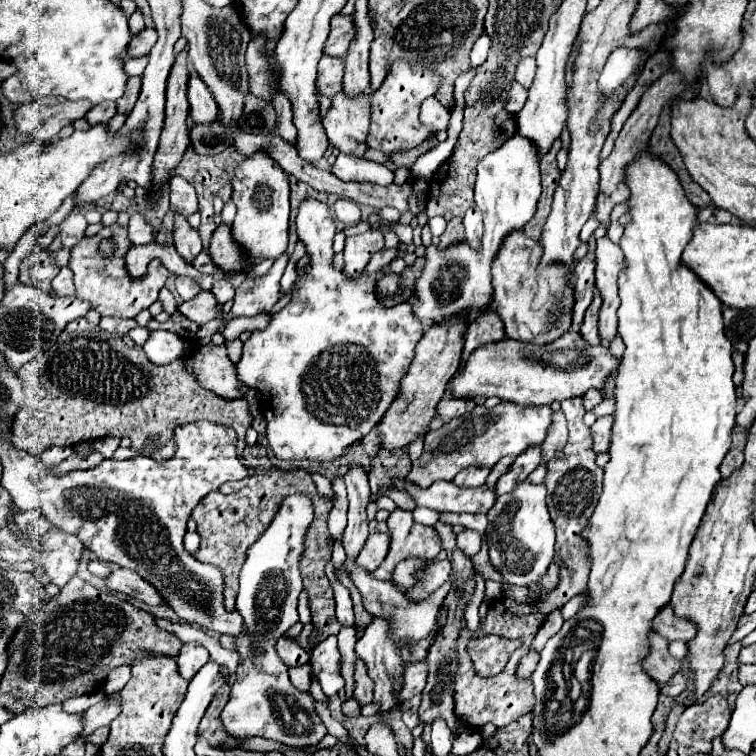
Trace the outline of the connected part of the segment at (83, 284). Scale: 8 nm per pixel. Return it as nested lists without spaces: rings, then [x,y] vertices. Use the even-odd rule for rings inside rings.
[[[114,223],[110,227],[104,227],[102,231],[98,231],[92,237],[84,237],[80,243],[76,243],[76,247],[70,249],[68,267],[74,273],[76,297],[82,299],[82,301],[92,303],[92,309],[98,311],[100,315],[136,317],[140,311],[148,309],[158,299],[158,291],[164,287],[164,283],[166,283],[166,279],[170,275],[160,259],[152,259],[142,277],[132,277],[128,273],[128,269],[126,269],[126,261],[124,261],[124,255],[128,253],[128,249],[132,249],[132,245],[134,243],[128,239],[128,229]],[[104,237],[114,237],[116,243],[118,243],[116,253],[114,253],[114,257],[110,261],[106,261],[106,259],[102,259],[98,255],[98,243]]]

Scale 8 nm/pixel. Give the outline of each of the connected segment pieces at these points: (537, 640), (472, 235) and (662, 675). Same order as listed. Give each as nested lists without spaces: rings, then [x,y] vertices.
[[[558,608],[554,613],[548,615],[548,619],[544,621],[544,625],[542,625],[540,631],[536,633],[536,637],[534,637],[534,641],[532,641],[532,649],[534,649],[536,653],[540,653],[540,651],[544,649],[544,645],[546,645],[546,641],[560,631],[562,623],[564,623],[562,611],[561,608]]]
[[[470,207],[464,215],[464,227],[466,227],[466,241],[476,247],[476,243],[480,243],[480,235],[482,235],[482,215],[478,207]]]
[[[656,631],[648,633],[648,641],[650,641],[650,651],[642,659],[642,667],[654,681],[664,685],[674,673],[680,671],[682,663],[678,659],[670,657],[668,641],[664,637],[660,637]]]

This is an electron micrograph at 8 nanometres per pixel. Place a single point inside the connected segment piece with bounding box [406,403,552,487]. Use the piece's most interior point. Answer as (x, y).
(481, 438)

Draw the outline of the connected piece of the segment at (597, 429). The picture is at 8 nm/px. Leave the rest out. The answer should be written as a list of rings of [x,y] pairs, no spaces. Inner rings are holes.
[[[606,415],[596,419],[596,423],[592,425],[592,437],[594,437],[594,451],[608,451],[610,447],[610,435],[612,435],[612,423],[614,423],[614,415]]]

